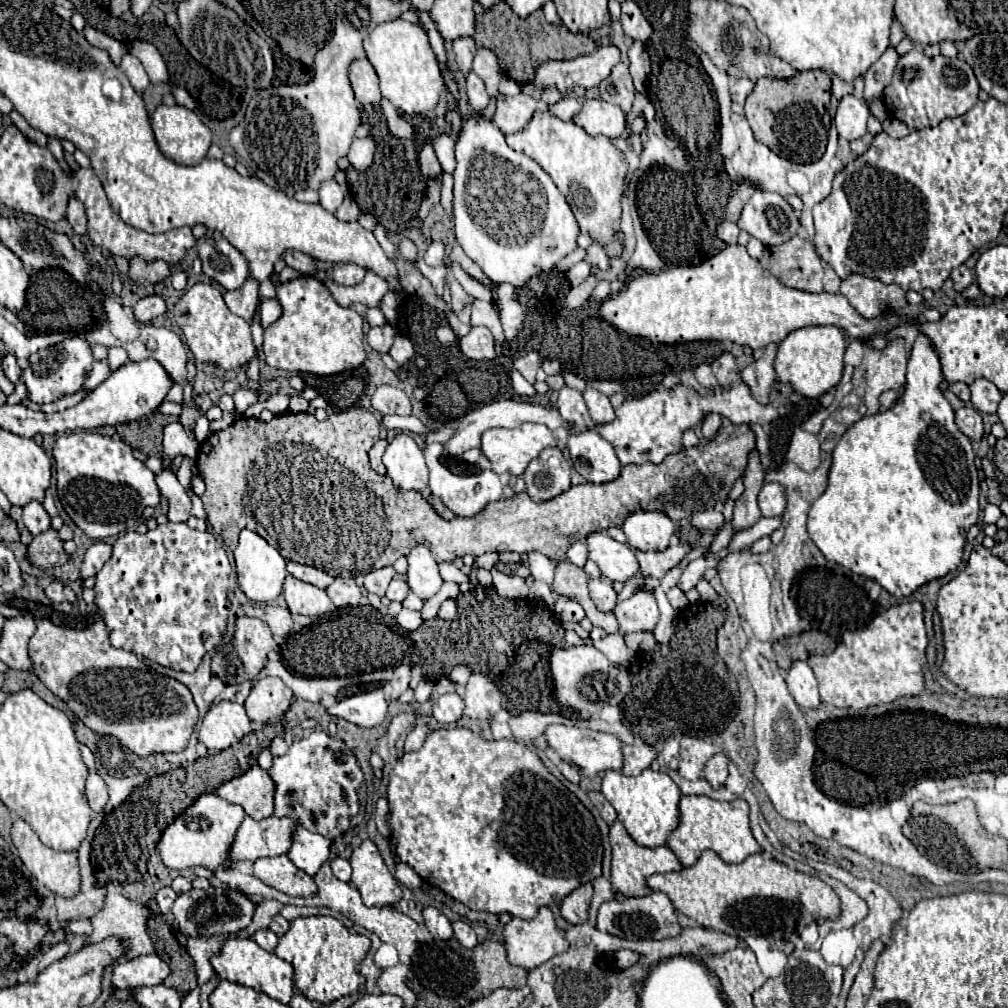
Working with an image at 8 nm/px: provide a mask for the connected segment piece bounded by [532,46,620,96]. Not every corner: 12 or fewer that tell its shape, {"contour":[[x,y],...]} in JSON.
{"contour":[[600,46],[572,60],[548,60],[534,70],[532,86],[598,86],[620,50]]}

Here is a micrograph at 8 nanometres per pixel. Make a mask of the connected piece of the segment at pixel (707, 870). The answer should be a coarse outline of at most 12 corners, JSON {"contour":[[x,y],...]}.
{"contour":[[752,854],[646,878],[678,914],[740,940],[784,938],[840,900]]}

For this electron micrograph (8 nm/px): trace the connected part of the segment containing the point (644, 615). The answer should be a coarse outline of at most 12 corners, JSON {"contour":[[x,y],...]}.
{"contour":[[640,590],[614,608],[626,632],[652,632],[654,594]]}

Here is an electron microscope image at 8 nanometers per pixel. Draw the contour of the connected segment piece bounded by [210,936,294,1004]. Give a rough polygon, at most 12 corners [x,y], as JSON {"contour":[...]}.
{"contour":[[230,936],[214,972],[288,1004],[292,966],[252,938]]}

